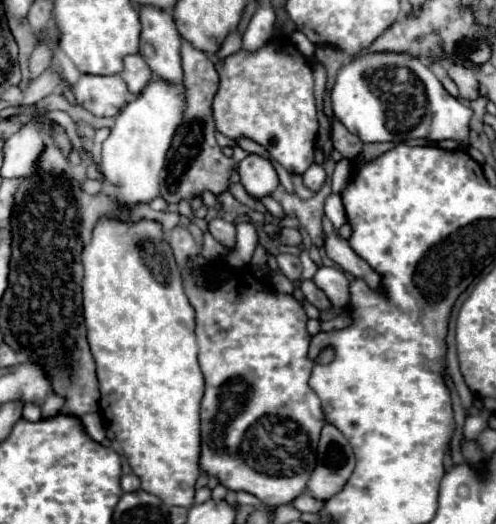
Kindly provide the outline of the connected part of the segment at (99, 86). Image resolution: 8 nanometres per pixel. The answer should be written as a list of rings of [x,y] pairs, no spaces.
[[[83,74],[73,88],[79,106],[95,116],[117,116],[129,98],[127,84],[121,76]]]

